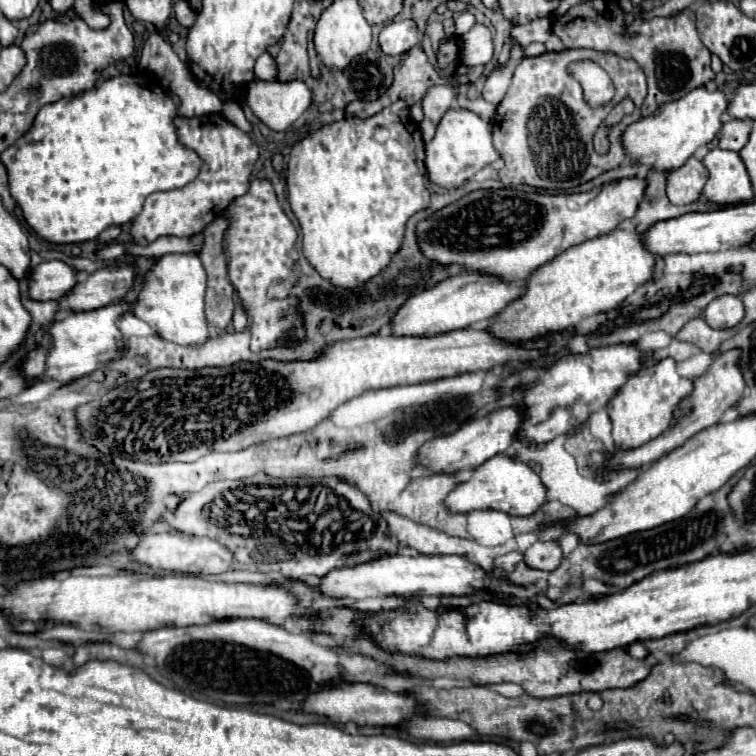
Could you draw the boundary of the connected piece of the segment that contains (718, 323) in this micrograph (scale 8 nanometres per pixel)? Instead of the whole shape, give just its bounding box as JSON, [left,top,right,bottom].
[704,296,744,330]

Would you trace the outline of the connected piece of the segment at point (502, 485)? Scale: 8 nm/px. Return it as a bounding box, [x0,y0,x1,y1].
[446,454,546,516]

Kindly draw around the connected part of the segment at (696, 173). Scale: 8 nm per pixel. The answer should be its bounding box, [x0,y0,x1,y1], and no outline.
[668,158,708,204]

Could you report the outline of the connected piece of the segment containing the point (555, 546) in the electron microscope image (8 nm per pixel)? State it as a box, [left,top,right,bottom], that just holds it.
[524,542,562,570]

